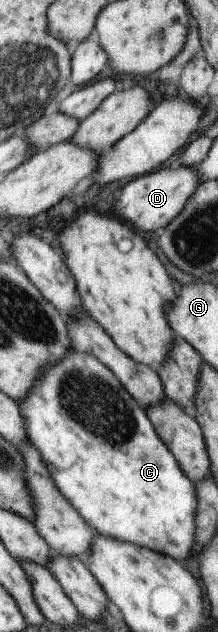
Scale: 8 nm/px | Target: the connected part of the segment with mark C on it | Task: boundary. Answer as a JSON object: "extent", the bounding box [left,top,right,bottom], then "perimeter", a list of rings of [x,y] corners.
{"extent":[20,348,196,562],"perimeter":[[[72,348],[65,354],[63,359],[41,368],[41,375],[20,404],[25,418],[29,442],[41,452],[42,458],[48,465],[50,472],[53,473],[53,479],[58,488],[61,489],[62,494],[74,505],[74,508],[78,509],[78,512],[85,517],[85,521],[90,524],[97,534],[142,545],[152,549],[154,552],[158,551],[163,555],[174,557],[174,560],[180,562],[182,562],[182,558],[188,556],[190,546],[195,544],[194,510],[196,510],[196,495],[193,484],[189,477],[184,476],[184,473],[178,470],[172,453],[156,436],[149,418],[146,418],[146,409],[141,404],[138,404],[135,396],[131,395],[131,392],[122,384],[118,375],[111,368],[108,368],[106,364],[98,360],[94,353],[80,352]]]}

